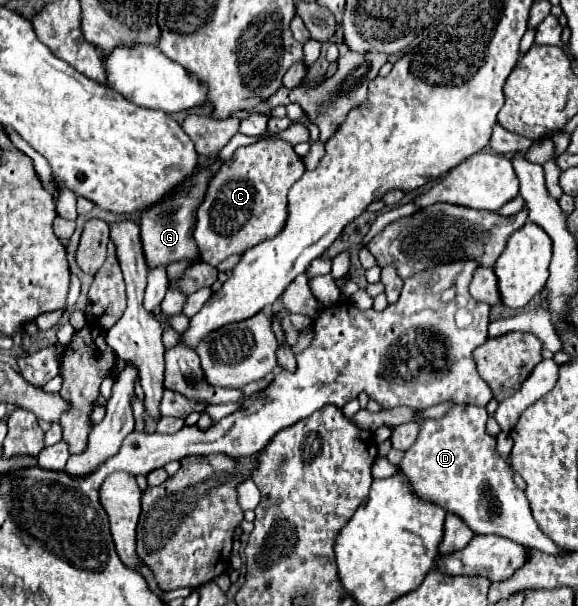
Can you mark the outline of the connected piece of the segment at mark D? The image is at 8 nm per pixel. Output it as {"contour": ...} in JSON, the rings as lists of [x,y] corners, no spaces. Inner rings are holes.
{"contour":[[[456,405],[440,419],[426,419],[420,425],[420,435],[418,435],[416,443],[406,451],[398,469],[410,479],[412,489],[420,497],[430,499],[430,501],[438,503],[440,507],[444,507],[446,511],[462,517],[474,533],[478,533],[478,535],[494,533],[494,535],[512,539],[520,545],[530,545],[530,547],[542,549],[552,555],[562,553],[562,549],[556,547],[538,529],[538,525],[530,513],[524,491],[518,491],[518,487],[514,485],[514,479],[512,479],[514,473],[512,473],[508,461],[496,453],[496,439],[486,433],[486,419],[488,419],[486,409],[476,407],[476,405]]]}

